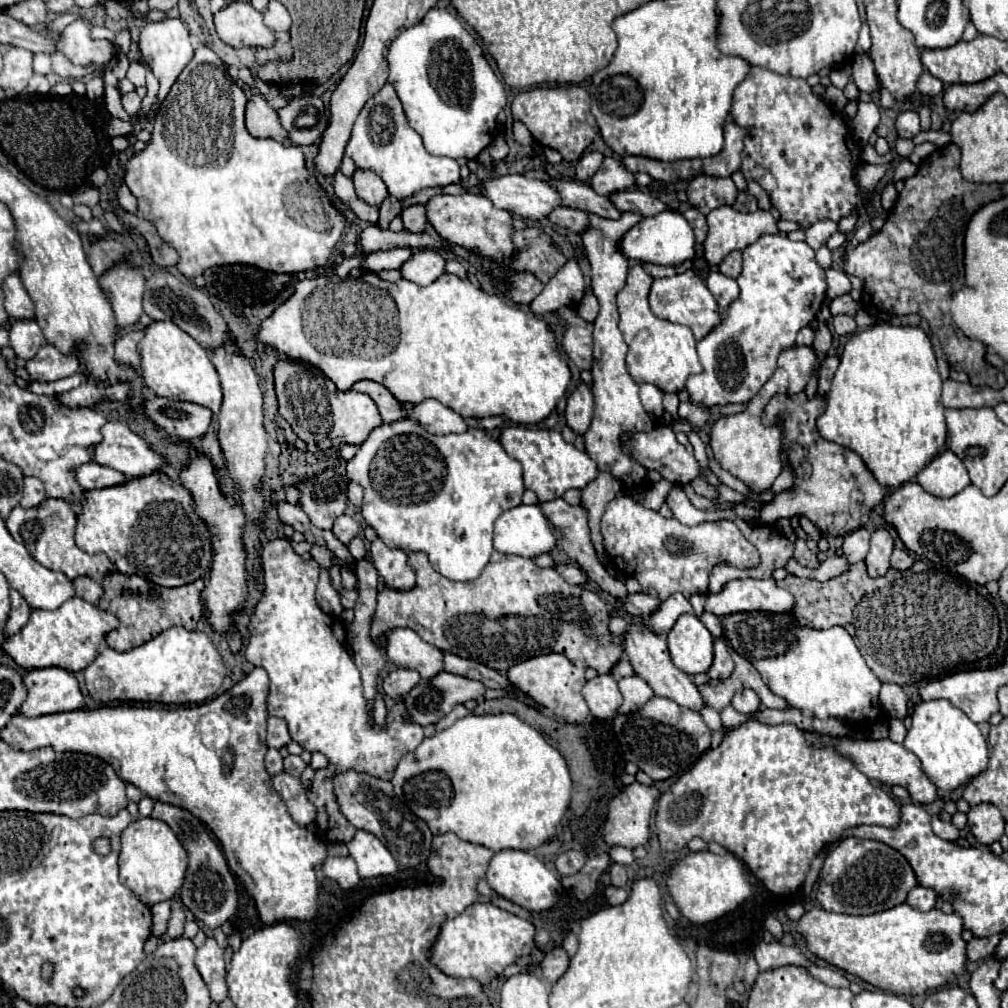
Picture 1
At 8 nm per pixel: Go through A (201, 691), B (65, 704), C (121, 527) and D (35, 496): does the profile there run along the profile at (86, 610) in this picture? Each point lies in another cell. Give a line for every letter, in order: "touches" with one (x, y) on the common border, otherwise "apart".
A: touches (94, 658)
B: touches (50, 666)
C: apart
D: apart

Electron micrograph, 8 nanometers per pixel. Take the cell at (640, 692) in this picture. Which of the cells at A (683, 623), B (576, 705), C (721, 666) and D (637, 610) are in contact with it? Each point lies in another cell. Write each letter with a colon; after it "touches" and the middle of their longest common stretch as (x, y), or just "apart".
A: apart
B: apart
C: apart
D: apart

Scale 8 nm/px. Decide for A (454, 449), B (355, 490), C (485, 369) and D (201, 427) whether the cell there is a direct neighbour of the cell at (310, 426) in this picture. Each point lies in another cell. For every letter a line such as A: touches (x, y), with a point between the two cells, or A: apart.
A: touches (369, 433)
B: apart
C: touches (317, 369)
D: apart

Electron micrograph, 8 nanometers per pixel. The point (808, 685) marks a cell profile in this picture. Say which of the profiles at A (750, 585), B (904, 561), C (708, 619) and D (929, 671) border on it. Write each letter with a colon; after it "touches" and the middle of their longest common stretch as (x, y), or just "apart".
A: touches (758, 611)
B: apart
C: touches (721, 626)
D: touches (852, 639)

